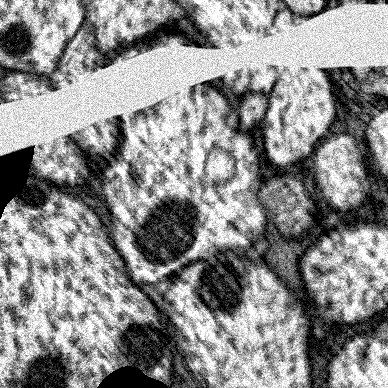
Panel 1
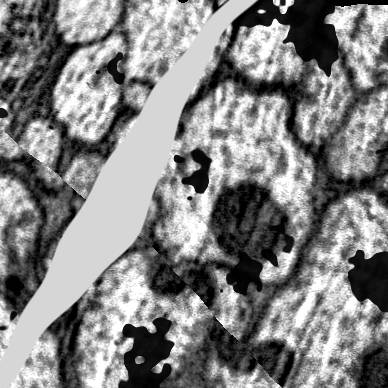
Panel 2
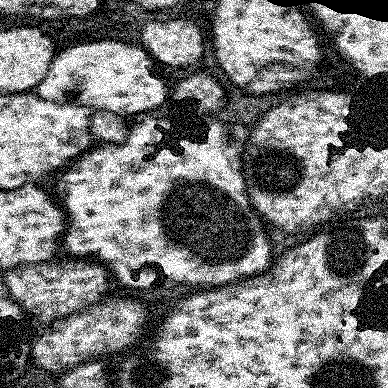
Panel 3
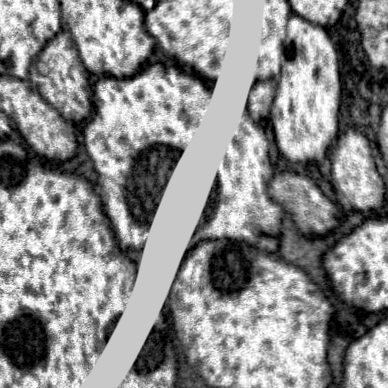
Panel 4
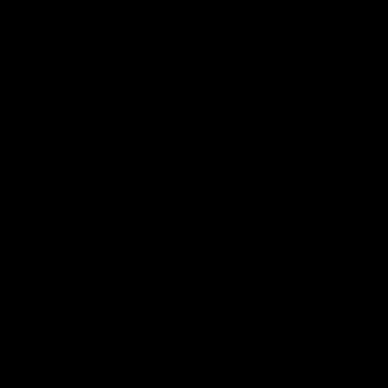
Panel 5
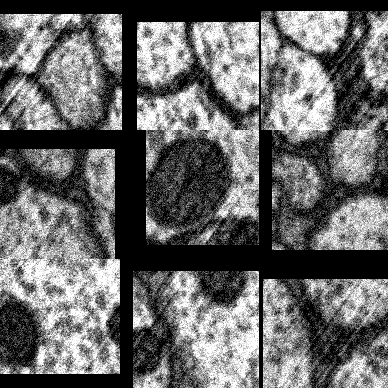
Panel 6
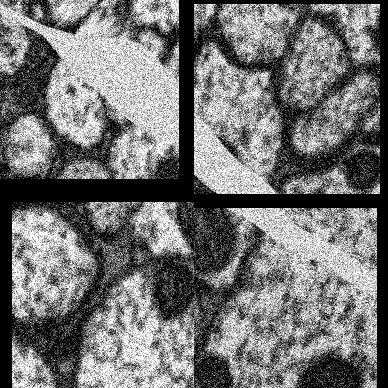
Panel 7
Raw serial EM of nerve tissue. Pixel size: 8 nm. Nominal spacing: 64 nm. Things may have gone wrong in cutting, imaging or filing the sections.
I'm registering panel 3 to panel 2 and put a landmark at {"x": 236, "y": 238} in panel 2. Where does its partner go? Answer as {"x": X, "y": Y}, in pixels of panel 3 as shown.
{"x": 225, "y": 217}

